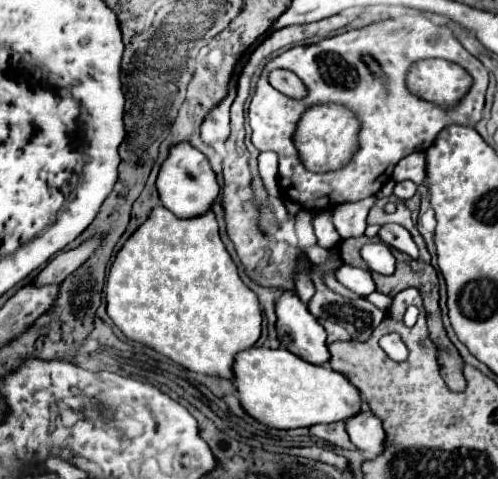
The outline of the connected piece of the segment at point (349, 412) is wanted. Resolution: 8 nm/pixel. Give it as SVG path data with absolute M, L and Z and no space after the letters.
M255 347L238 355L234 363L234 385L242 395L242 407L260 423L276 429L298 429L312 427L318 423L348 421L362 413L364 399L360 389L350 383L344 373L330 369L328 365L314 365L286 347L262 349Z

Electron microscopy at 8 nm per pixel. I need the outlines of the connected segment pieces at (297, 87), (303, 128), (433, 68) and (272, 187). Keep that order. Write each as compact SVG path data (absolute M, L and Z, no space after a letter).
M277 69L269 75L270 84L281 93L293 99L306 96L306 87L296 74L288 70Z
M334 103L310 105L302 113L292 137L302 165L314 173L328 173L346 167L354 157L354 153L358 151L358 133L360 133L358 123L360 121L356 113L344 105L334 105Z
M424 59L410 67L406 75L406 87L412 95L450 109L460 101L462 95L468 93L472 79L470 73L460 65L444 59Z
M260 152L257 158L259 174L264 182L269 196L280 197L282 192L278 187L278 156L275 152Z

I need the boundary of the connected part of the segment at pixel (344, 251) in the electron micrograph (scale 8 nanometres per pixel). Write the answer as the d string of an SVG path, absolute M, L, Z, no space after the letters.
M364 235L364 237L358 237L358 239L354 239L354 237L352 237L352 239L344 239L344 241L340 243L340 247L338 247L342 261L348 263L348 265L354 265L354 267L368 269L368 267L366 267L366 261L364 261L362 255L360 255L362 245L366 245L366 235Z

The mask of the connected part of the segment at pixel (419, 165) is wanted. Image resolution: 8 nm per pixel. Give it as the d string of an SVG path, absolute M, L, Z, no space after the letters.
M414 153L410 157L404 157L396 169L394 169L394 181L414 181L422 183L426 179L426 155L424 153Z

